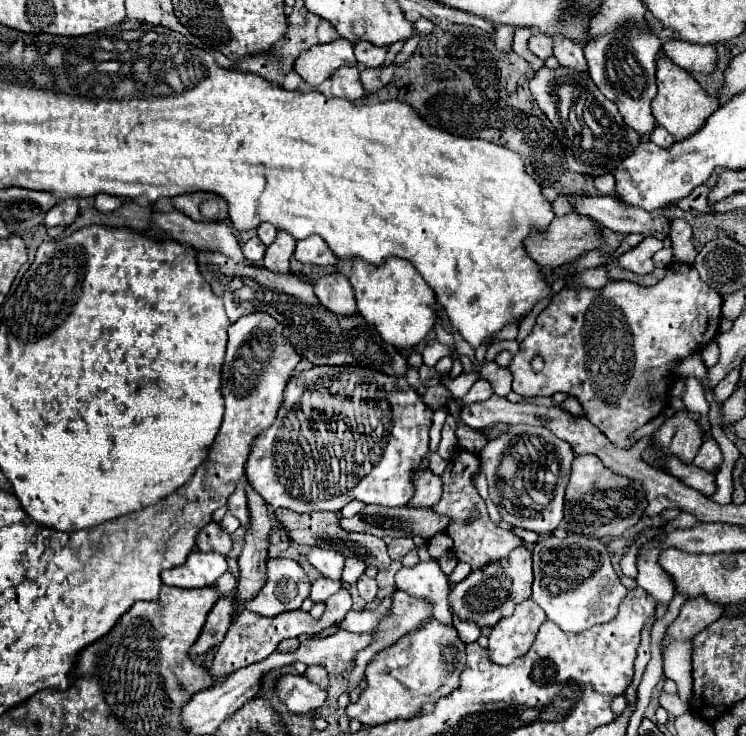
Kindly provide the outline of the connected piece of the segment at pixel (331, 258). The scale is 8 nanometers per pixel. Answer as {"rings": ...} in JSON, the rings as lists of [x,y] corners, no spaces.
{"rings":[[[309,236],[305,240],[299,240],[297,246],[295,246],[295,258],[299,262],[321,264],[321,266],[329,266],[329,264],[337,264],[339,262],[335,258],[335,254],[331,254],[331,250],[325,244],[325,240],[319,238],[319,236]]]}

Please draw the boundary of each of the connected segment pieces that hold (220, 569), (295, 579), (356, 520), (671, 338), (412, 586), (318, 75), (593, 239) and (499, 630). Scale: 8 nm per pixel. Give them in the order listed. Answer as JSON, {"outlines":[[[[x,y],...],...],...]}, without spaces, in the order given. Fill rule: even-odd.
{"outlines":[[[[193,550],[185,564],[175,566],[171,570],[163,570],[161,580],[167,586],[175,588],[205,588],[213,586],[219,576],[227,572],[225,556],[217,552],[199,552]]],[[[269,558],[267,582],[245,608],[259,616],[277,616],[281,612],[301,608],[301,602],[307,596],[309,580],[301,564],[289,558]]],[[[365,506],[359,514],[351,516],[351,518],[339,518],[339,526],[343,526],[343,530],[351,530],[351,532],[367,532],[373,536],[391,536],[391,538],[401,538],[401,536],[421,536],[421,538],[433,538],[437,532],[443,532],[447,526],[447,518],[435,514],[431,508],[407,508],[407,506],[399,506],[399,508],[385,508],[385,506]]],[[[671,262],[665,278],[649,288],[627,280],[615,280],[593,290],[577,286],[575,276],[577,274],[569,274],[565,278],[567,286],[555,294],[551,304],[537,316],[535,328],[521,342],[517,356],[509,362],[507,368],[513,374],[513,390],[523,396],[553,396],[555,392],[575,396],[583,404],[587,420],[593,426],[603,430],[613,444],[631,448],[631,434],[665,408],[665,396],[673,384],[673,374],[669,372],[671,362],[707,346],[717,336],[723,298],[699,278],[699,272],[693,266],[677,262]],[[533,354],[545,358],[545,368],[541,372],[533,372],[529,364]]],[[[437,560],[419,562],[411,568],[399,570],[399,590],[415,598],[425,598],[433,602],[433,618],[453,628],[453,616],[449,612],[449,582],[445,582],[445,574]]],[[[337,38],[329,44],[313,46],[305,50],[295,60],[295,70],[303,76],[311,86],[319,86],[325,78],[329,78],[341,66],[357,66],[353,42],[345,38]]],[[[569,212],[567,216],[563,218],[555,218],[547,232],[543,234],[531,234],[525,242],[527,246],[527,252],[529,256],[539,262],[541,268],[555,268],[563,262],[569,262],[569,264],[575,264],[583,254],[599,248],[603,244],[603,236],[601,236],[601,226],[593,220],[593,218],[587,218],[587,216],[579,216],[575,218],[575,212]]],[[[523,600],[515,606],[511,618],[497,622],[489,634],[489,656],[495,664],[511,664],[515,658],[527,654],[541,624],[547,620],[537,602]]]]}

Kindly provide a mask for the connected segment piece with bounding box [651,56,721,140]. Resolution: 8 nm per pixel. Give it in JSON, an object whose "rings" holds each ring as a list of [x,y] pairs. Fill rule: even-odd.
{"rings":[[[665,56],[657,60],[657,88],[659,88],[659,92],[657,92],[655,100],[651,102],[653,116],[663,128],[667,128],[673,134],[675,140],[683,140],[683,138],[695,134],[705,124],[705,120],[721,106],[715,96],[707,96],[699,88],[697,80],[687,70],[679,68]]]}

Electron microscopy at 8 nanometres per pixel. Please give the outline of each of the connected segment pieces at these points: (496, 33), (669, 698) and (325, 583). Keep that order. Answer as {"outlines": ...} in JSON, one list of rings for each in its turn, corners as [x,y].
{"outlines":[[[[493,26],[493,42],[497,50],[503,50],[505,54],[509,54],[513,50],[513,28],[511,26]]],[[[661,692],[661,698],[659,698],[659,702],[661,702],[661,706],[671,714],[671,716],[681,716],[681,714],[685,714],[685,706],[683,706],[683,702],[679,700],[679,696],[673,696],[673,694],[667,694],[667,692]]],[[[319,576],[313,584],[311,584],[311,600],[313,602],[325,602],[331,594],[339,592],[343,586],[341,586],[341,580],[329,580],[329,578],[323,578]]]]}

